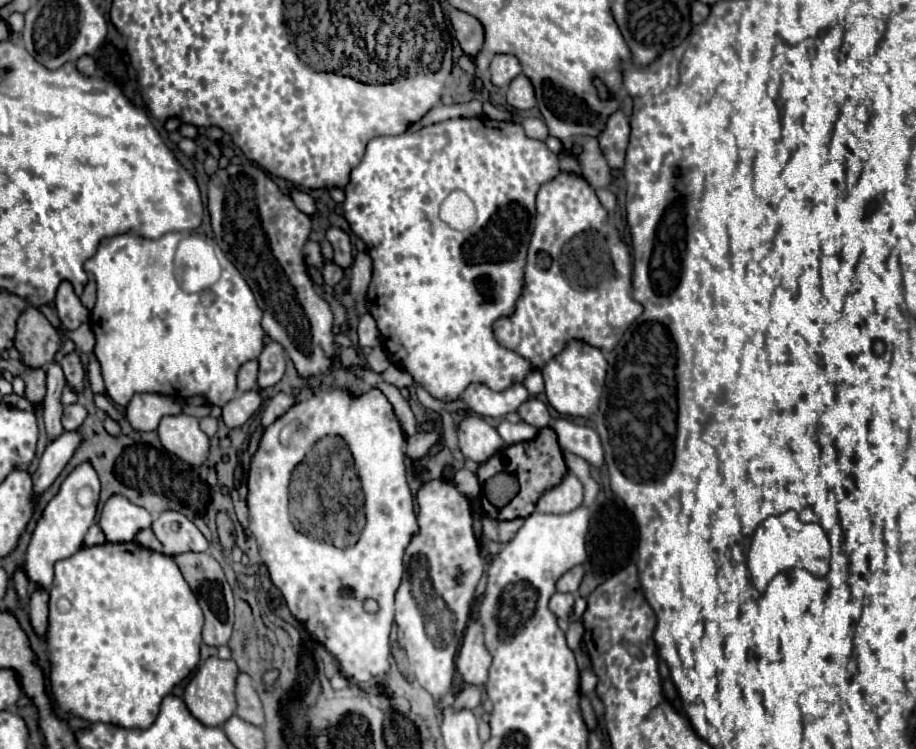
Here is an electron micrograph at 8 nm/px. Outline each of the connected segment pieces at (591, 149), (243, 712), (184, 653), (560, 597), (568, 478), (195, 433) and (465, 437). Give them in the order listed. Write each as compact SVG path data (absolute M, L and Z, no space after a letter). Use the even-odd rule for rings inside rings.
M580 136L578 140L582 144L582 160L578 156L582 176L588 180L592 188L604 188L612 180L612 176L610 176L610 166L598 146L598 140L592 136Z
M238 672L236 678L236 714L254 726L264 726L262 702L246 672Z
M120 542L120 544L100 544L100 546L84 546L82 550L78 550L76 554L72 554L70 558L58 560L54 564L56 576L50 588L50 618L48 618L48 632L46 632L46 646L48 646L48 656L50 656L50 688L52 694L60 706L62 712L66 714L74 714L82 720L88 722L104 722L104 724L112 724L112 726L120 726L120 728L148 728L156 716L158 716L158 708L162 698L178 684L182 682L198 664L200 658L200 644L202 644L202 626L204 626L204 616L202 610L198 606L196 596L190 592L190 586L186 584L186 580L182 580L182 574L178 572L178 564L174 564L174 560L170 560L170 556L152 552L136 542ZM60 598L68 598L70 600L70 610L68 612L60 612L58 608L58 600Z
M556 592L550 600L550 610L558 616L558 618L564 618L568 620L572 610L574 610L574 596L566 596L562 592Z
M566 474L556 488L542 494L542 498L536 504L536 510L548 514L566 514L576 510L580 504L582 504L582 484L574 474Z
M164 416L158 426L158 436L168 452L174 452L188 464L202 464L202 460L206 460L208 456L208 436L200 430L198 418L194 416Z
M466 416L458 424L458 442L462 454L478 464L486 462L490 456L494 456L494 452L498 452L498 448L506 446L496 428L492 428L480 416Z

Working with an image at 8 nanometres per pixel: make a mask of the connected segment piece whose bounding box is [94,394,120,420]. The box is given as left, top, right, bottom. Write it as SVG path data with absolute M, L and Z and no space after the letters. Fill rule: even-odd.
M96 394L96 396L94 396L94 404L96 404L100 410L108 412L108 414L110 414L114 420L118 420L118 416L120 416L120 414L116 412L116 408L110 404L110 400L108 400L106 396L102 396L102 394Z

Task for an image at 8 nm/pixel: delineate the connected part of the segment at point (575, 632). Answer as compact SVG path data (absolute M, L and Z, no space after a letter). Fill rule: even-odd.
M574 620L566 632L566 638L568 638L568 644L572 650L578 650L580 648L580 640L584 636L584 626L580 620Z

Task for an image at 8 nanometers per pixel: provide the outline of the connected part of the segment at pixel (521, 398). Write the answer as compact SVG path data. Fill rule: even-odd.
M516 382L514 386L500 392L492 392L484 384L470 384L470 388L466 388L466 392L462 394L462 400L470 410L490 418L502 418L508 412L516 412L518 406L528 398L530 394L522 382Z

